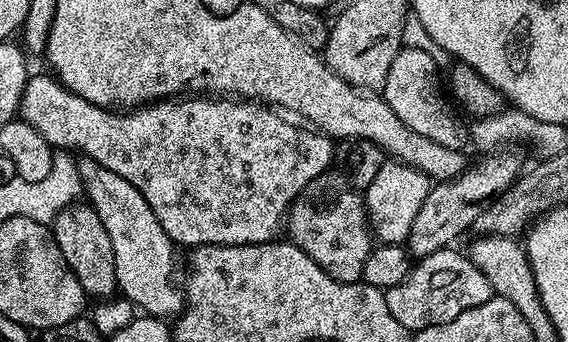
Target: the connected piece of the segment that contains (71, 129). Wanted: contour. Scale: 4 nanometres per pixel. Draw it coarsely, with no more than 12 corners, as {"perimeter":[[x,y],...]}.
{"perimeter":[[252,98],[19,119],[114,170],[177,246],[275,241],[333,137]]}

